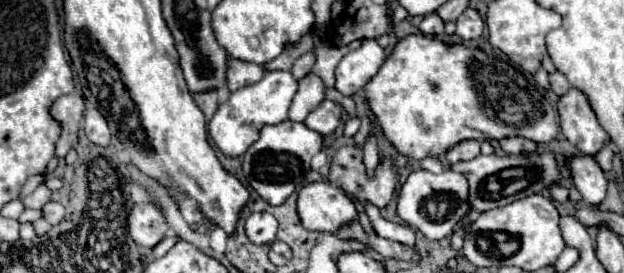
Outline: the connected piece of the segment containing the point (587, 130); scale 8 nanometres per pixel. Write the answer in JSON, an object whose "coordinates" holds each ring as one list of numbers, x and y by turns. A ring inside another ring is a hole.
{"coordinates":[[570,88,564,96,560,96,558,114,560,114,562,134,582,154,596,154,604,146,608,134,600,126,582,90]]}

